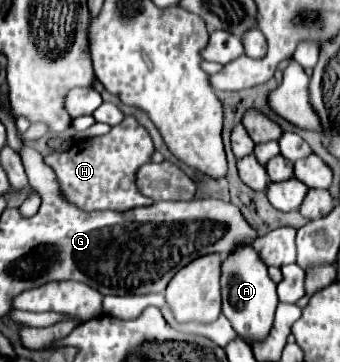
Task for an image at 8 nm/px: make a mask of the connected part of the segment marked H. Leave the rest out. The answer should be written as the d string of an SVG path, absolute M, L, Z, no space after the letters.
M127 116L121 124L113 126L109 134L99 138L75 140L67 152L53 152L45 162L55 170L63 194L69 202L81 210L129 210L137 206L151 206L153 200L145 198L137 190L137 170L147 164L155 148L147 130L137 124L135 118Z

